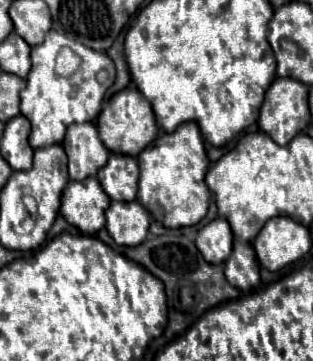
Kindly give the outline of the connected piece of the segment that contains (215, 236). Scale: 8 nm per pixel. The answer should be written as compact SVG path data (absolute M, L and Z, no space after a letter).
M216 218L198 232L196 246L206 262L224 264L232 252L232 238L230 224L224 218Z

